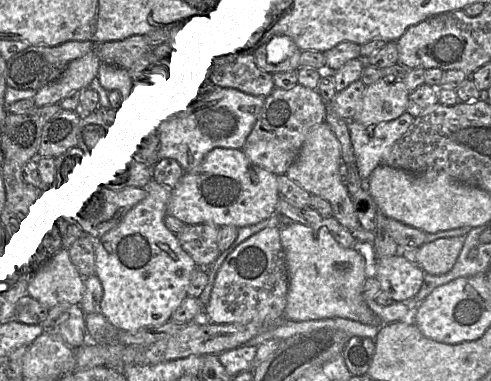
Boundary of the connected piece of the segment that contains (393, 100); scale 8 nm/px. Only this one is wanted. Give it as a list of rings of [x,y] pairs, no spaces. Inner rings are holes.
[[[379,80],[366,86],[361,106],[352,120],[364,126],[394,120],[407,112],[409,94],[403,81]]]

